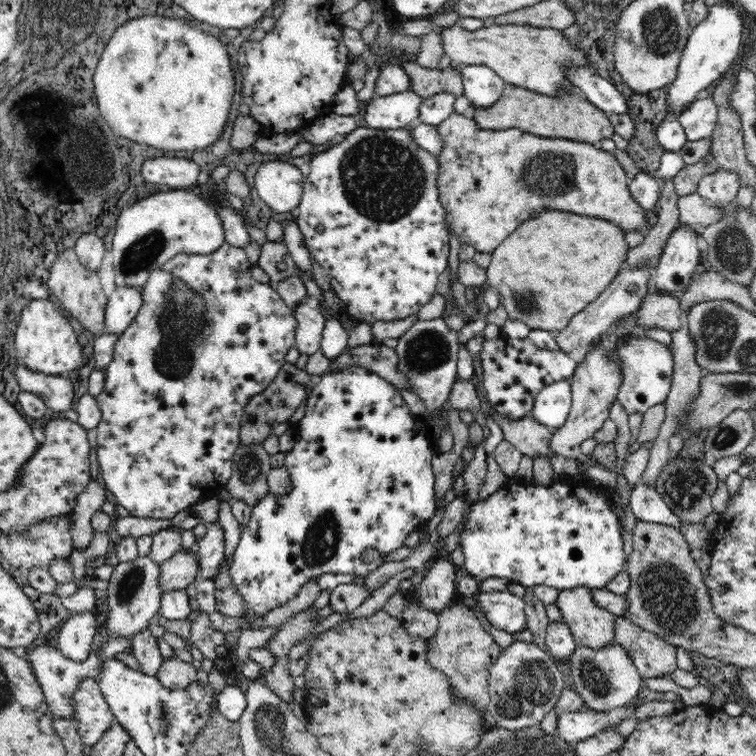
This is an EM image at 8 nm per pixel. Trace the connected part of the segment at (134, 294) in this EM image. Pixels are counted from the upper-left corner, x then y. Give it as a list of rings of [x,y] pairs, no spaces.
[[[120,286],[116,288],[106,306],[106,328],[104,336],[122,336],[126,328],[134,322],[142,308],[142,290]]]

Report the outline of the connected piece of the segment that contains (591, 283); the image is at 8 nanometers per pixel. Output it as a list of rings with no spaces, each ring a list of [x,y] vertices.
[[[548,210],[524,220],[494,252],[486,280],[502,296],[508,320],[520,320],[530,330],[562,332],[570,320],[594,302],[620,274],[630,246],[626,232],[602,218]]]

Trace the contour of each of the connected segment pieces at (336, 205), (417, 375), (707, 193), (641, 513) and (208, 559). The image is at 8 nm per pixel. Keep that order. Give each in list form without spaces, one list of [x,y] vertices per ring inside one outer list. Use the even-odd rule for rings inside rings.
[[[356,128],[352,134],[346,136],[344,142],[338,146],[322,152],[320,156],[310,156],[310,172],[304,180],[304,192],[300,206],[292,212],[296,218],[296,224],[300,226],[300,232],[304,234],[304,242],[308,250],[312,252],[312,258],[326,270],[332,282],[332,290],[336,296],[346,304],[346,312],[350,318],[354,318],[360,324],[376,324],[376,322],[398,322],[398,320],[408,320],[412,314],[418,314],[426,302],[432,300],[436,292],[436,284],[440,282],[442,274],[448,268],[448,252],[450,252],[450,242],[448,242],[448,230],[444,224],[444,206],[438,200],[438,162],[436,158],[428,152],[416,146],[412,132],[408,128],[402,130],[378,130],[378,128]]]
[[[444,318],[416,322],[410,330],[406,330],[398,338],[396,356],[400,358],[400,374],[404,374],[410,382],[410,392],[422,398],[426,408],[436,416],[440,408],[450,398],[452,386],[458,380],[458,356],[460,356],[460,338],[456,330],[448,328]]]
[[[720,168],[716,174],[708,174],[698,184],[698,194],[702,200],[710,200],[716,204],[716,208],[722,208],[736,200],[736,194],[740,190],[740,178],[734,172],[728,172]]]
[[[638,484],[630,494],[630,506],[638,522],[654,522],[654,524],[666,524],[672,528],[678,528],[684,532],[684,522],[670,510],[670,506],[664,502],[662,494],[654,488],[648,488],[644,484]]]
[[[212,522],[206,528],[208,528],[208,534],[202,538],[198,548],[200,580],[212,580],[218,574],[220,564],[224,562],[224,532],[220,522]]]

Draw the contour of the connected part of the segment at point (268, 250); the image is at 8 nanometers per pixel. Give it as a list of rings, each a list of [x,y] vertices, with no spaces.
[[[266,242],[262,246],[260,254],[260,268],[270,276],[270,286],[276,286],[278,282],[298,276],[296,262],[284,242]]]

